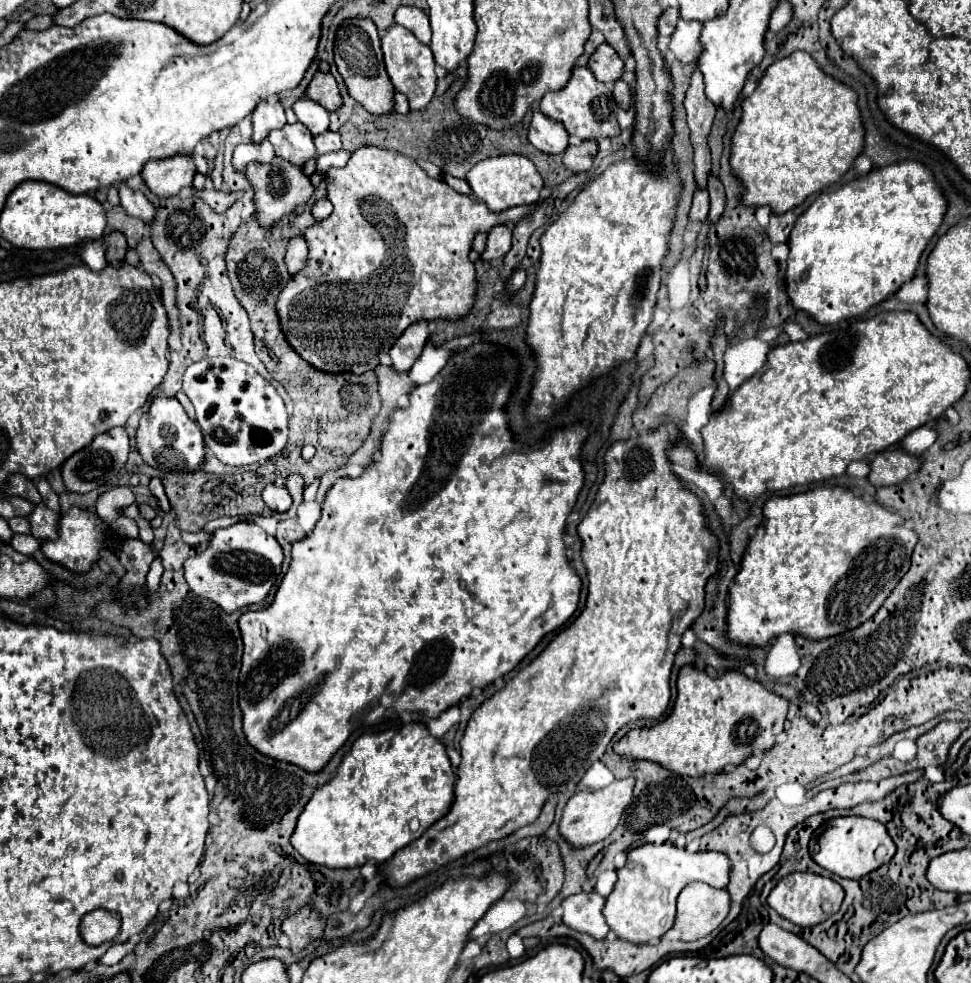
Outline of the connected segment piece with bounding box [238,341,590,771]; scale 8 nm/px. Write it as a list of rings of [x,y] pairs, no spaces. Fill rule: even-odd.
[[[476,341],[468,349],[450,355],[446,369],[440,371],[430,385],[414,387],[414,391],[408,395],[408,407],[398,407],[392,413],[382,437],[380,453],[364,469],[364,473],[356,479],[340,479],[326,493],[320,521],[306,539],[292,545],[290,569],[284,575],[272,605],[266,609],[248,611],[238,621],[244,641],[240,671],[240,709],[244,713],[244,733],[248,743],[268,757],[300,765],[308,771],[320,771],[324,763],[330,761],[330,757],[346,743],[350,733],[362,725],[396,717],[402,711],[420,711],[428,717],[438,717],[450,705],[456,705],[462,697],[468,697],[476,687],[484,689],[494,679],[510,673],[546,633],[562,627],[578,609],[582,579],[566,557],[564,533],[566,519],[584,487],[584,467],[580,455],[588,437],[590,421],[558,427],[554,433],[548,433],[544,441],[534,445],[520,443],[510,431],[510,417],[506,413],[522,371],[518,355],[510,347],[490,341]]]

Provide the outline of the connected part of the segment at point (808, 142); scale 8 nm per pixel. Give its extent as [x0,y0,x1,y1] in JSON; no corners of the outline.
[732,51,864,213]

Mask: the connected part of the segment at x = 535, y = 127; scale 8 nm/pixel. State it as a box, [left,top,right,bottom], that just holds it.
[528,103,568,155]

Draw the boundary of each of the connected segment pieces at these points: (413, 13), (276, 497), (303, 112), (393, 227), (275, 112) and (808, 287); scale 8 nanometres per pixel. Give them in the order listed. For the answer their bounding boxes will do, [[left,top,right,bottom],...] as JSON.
[[394,7,430,45],[262,485,292,513],[292,97,328,137],[276,147,532,375],[252,101,286,143],[786,161,948,325]]

